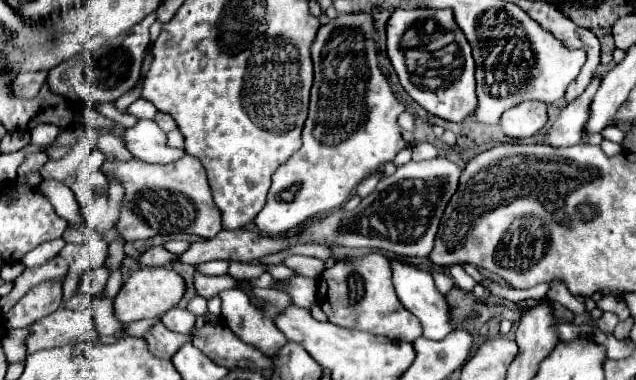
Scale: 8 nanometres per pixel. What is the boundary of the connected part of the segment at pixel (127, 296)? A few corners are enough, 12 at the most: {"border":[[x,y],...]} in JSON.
{"border":[[170,266],[140,268],[120,288],[122,324],[156,318],[186,292]]}

